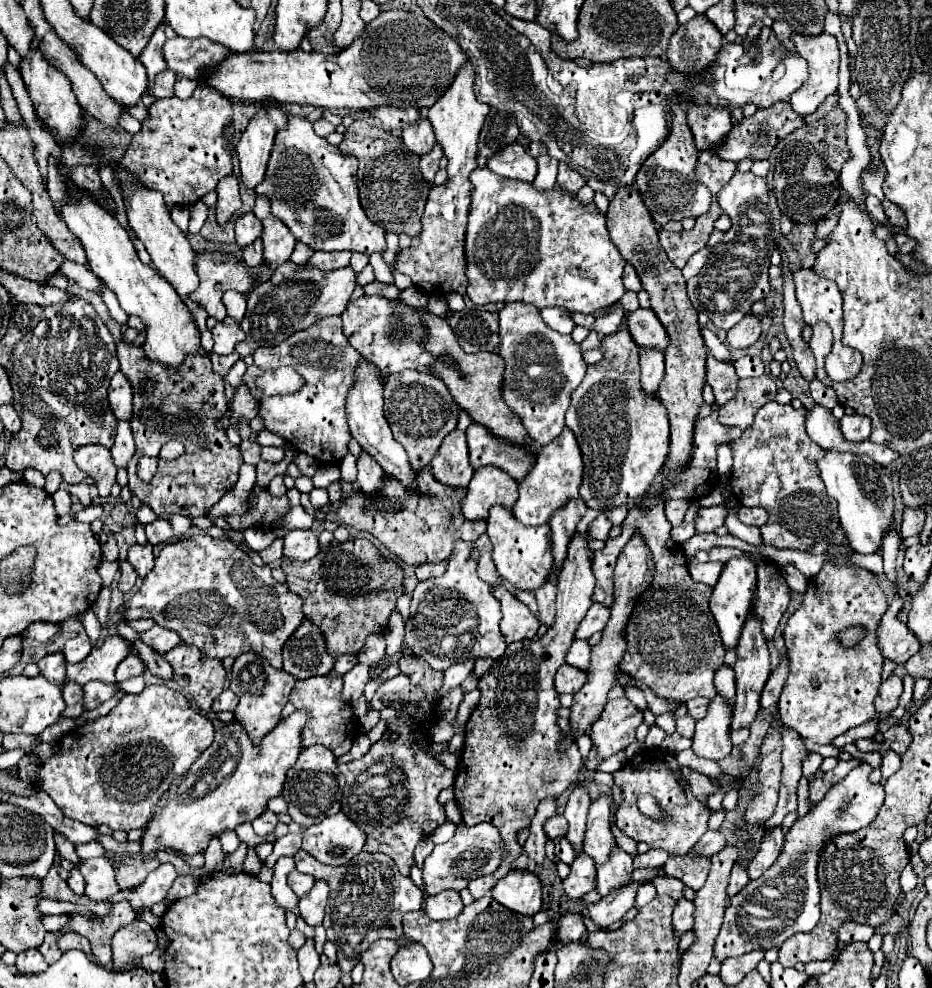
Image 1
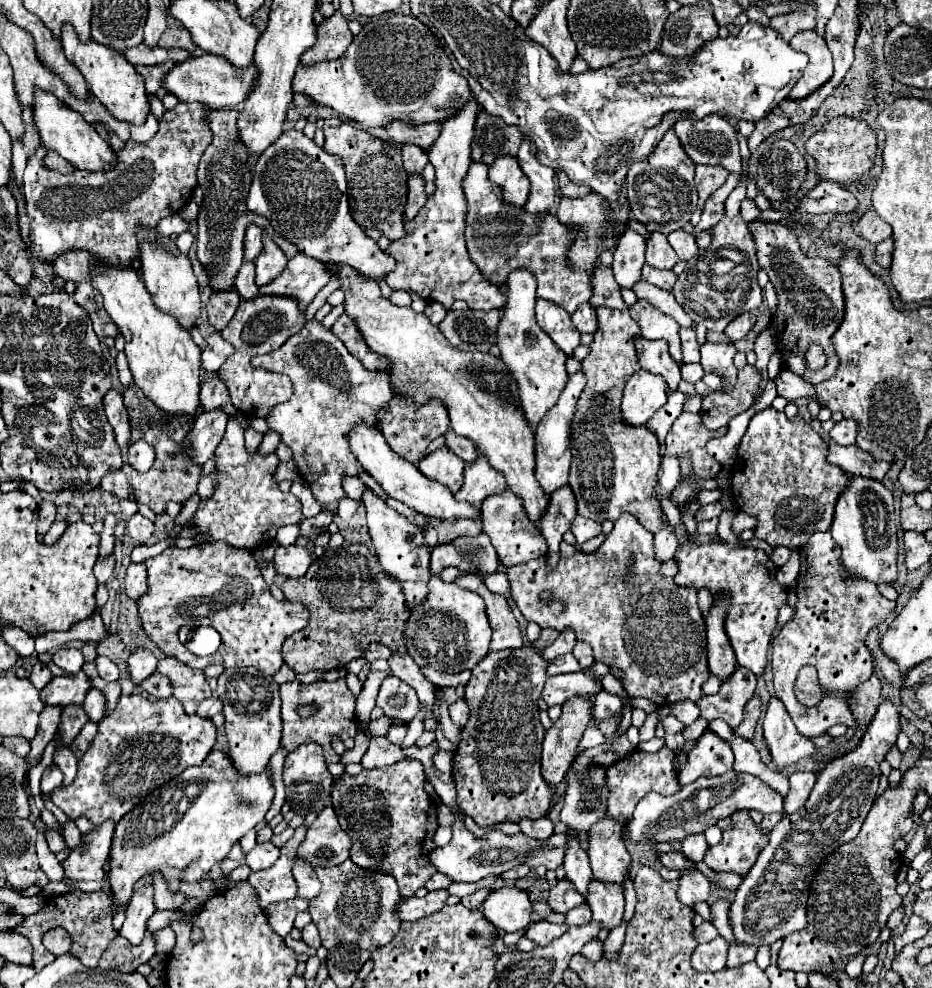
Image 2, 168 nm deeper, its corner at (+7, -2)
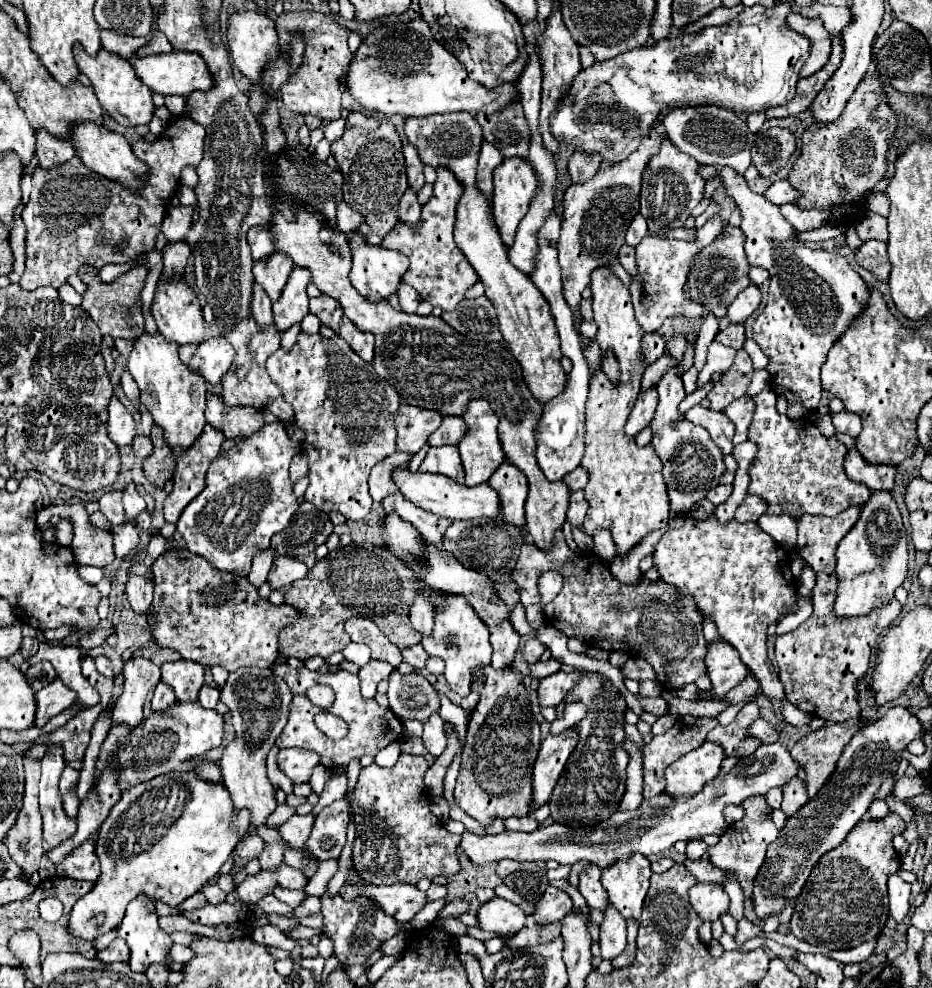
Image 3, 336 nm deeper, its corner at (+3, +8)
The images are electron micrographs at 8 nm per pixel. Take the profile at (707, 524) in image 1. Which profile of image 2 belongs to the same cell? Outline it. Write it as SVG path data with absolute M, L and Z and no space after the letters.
M712 502L712 504L702 506L702 508L696 512L696 520L710 520L710 518L720 516L720 512L722 512L722 504L720 504L720 502Z

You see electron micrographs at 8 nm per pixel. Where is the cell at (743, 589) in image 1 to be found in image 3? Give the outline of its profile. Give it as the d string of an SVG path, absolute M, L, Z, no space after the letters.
M724 638L708 644L706 668L714 686L712 690L718 698L722 698L724 692L734 688L748 674L748 668L744 668L736 648L732 648L732 644L728 644Z

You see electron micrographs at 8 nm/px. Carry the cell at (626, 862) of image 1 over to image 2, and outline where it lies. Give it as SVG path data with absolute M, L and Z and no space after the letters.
M592 880L586 904L592 908L592 920L598 922L604 930L612 930L622 922L624 892L620 886Z

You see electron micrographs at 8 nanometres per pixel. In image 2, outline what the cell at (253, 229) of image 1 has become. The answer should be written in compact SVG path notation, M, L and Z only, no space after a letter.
M250 224L244 240L244 260L254 262L260 252L262 252L262 230L256 224Z

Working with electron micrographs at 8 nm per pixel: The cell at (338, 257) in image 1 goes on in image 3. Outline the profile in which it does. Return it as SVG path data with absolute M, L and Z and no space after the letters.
M294 266L280 298L272 302L274 310L274 322L280 330L288 330L292 324L302 322L302 318L308 314L308 294L306 288L312 282L312 272L306 268Z

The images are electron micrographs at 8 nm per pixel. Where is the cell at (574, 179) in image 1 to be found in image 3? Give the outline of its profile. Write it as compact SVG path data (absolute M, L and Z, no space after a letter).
M574 152L568 160L568 174L576 184L590 180L598 172L598 168L600 168L600 156L592 156L592 160L588 160L588 156L584 156L582 152Z

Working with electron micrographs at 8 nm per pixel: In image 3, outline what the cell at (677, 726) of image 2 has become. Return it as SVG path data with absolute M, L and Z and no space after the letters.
M638 696L638 702L642 704L642 708L644 708L646 712L654 714L656 718L668 714L668 706L666 706L664 698L640 698L640 696Z

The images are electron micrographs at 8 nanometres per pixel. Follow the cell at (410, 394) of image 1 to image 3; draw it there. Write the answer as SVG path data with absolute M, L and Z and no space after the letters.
M400 404L394 424L396 424L396 448L406 454L416 454L428 440L428 436L442 424L442 414L436 410L426 410L418 406Z

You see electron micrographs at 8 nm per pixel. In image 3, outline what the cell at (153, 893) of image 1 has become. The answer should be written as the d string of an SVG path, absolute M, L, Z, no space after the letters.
M140 894L128 904L118 936L124 938L130 946L128 964L136 972L144 972L148 964L154 962L160 962L164 966L170 964L166 960L166 954L172 946L172 940L166 932L160 930L154 902L148 896Z

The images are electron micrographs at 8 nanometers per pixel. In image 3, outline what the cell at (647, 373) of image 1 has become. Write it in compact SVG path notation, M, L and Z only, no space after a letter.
M656 386L638 394L638 398L630 410L630 416L626 420L626 426L624 426L628 436L636 436L642 428L646 428L650 424L650 420L654 418L654 412L656 412L656 404L658 404Z

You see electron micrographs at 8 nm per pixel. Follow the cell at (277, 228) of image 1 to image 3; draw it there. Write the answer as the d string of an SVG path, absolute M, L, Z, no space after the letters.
M276 250L266 260L258 260L254 264L254 280L258 284L262 284L262 288L268 292L268 296L274 302L280 296L292 268L294 268L294 264L292 264L292 260L288 260L288 254Z

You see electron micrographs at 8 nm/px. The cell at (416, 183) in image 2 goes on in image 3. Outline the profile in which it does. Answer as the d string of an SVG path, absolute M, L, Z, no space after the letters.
M408 188L408 190L404 192L400 204L398 204L398 216L400 216L402 222L414 224L414 222L420 220L420 208L422 208L422 206L420 206L420 202L418 202L416 190Z

